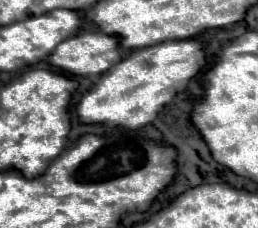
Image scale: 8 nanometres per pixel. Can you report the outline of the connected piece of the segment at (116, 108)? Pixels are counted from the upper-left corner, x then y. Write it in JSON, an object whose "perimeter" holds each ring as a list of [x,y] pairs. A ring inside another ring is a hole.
{"perimeter":[[[198,40],[160,42],[156,46],[130,52],[122,62],[104,72],[96,86],[92,86],[76,104],[76,116],[82,124],[120,126],[126,130],[138,130],[148,122],[154,122],[156,114],[168,104],[180,90],[186,88],[192,76],[204,66],[204,52]]]}

